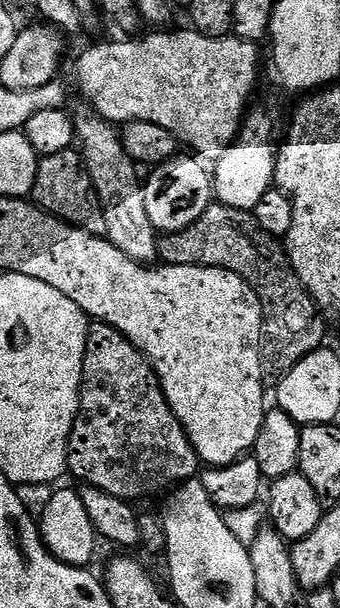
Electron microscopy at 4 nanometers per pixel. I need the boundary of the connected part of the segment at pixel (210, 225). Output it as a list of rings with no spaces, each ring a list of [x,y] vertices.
[[[212,201],[184,231],[168,234],[160,242],[159,253],[167,265],[193,265],[194,267],[224,267],[243,276],[265,304],[265,367],[268,372],[286,373],[309,353],[320,350],[323,343],[323,319],[320,308],[302,283],[295,278],[286,262],[275,264],[279,255],[271,251],[267,259],[251,244],[243,231],[255,231],[257,224],[252,212],[238,211],[225,204]]]

